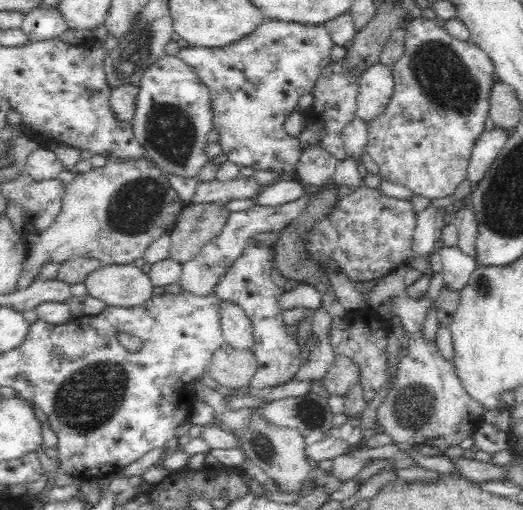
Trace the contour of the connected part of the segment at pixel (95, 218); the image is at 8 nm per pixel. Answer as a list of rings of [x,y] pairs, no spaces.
[[[108,160],[103,167],[92,168],[91,171],[83,173],[76,172],[72,182],[66,187],[62,207],[52,224],[36,232],[27,230],[24,236],[24,262],[20,266],[16,289],[28,288],[48,263],[62,265],[73,258],[86,257],[99,260],[101,266],[132,264],[134,260],[143,258],[145,250],[152,242],[172,230],[186,205],[187,203],[170,187],[161,168],[154,162]]]

